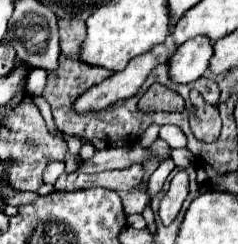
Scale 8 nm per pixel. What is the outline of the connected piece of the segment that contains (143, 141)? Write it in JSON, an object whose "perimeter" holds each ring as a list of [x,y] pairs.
{"perimeter":[[[156,124],[149,126],[144,133],[139,137],[138,143],[144,147],[148,148],[156,139],[159,137],[160,127]]]}

